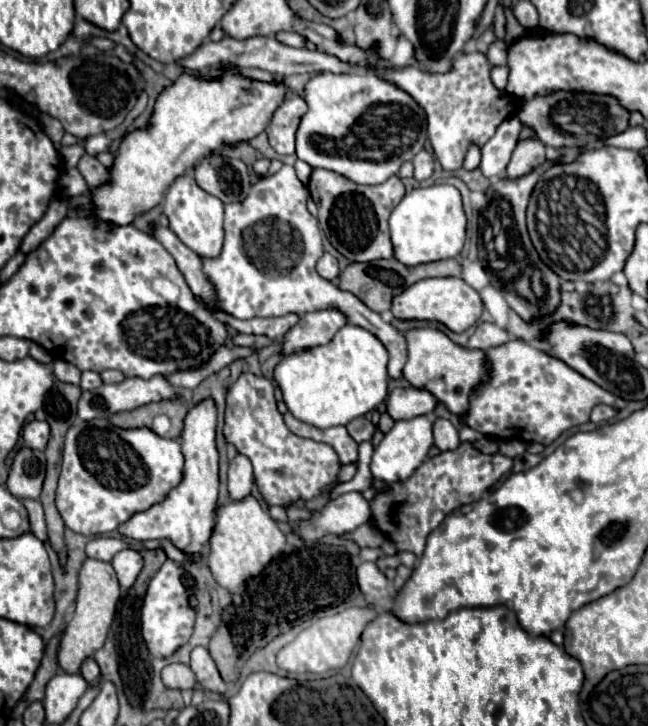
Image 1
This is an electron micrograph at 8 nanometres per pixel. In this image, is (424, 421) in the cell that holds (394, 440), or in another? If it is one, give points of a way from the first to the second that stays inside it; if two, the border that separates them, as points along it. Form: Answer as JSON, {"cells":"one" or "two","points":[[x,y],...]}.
{"cells":"one","points":[[393,439]]}

